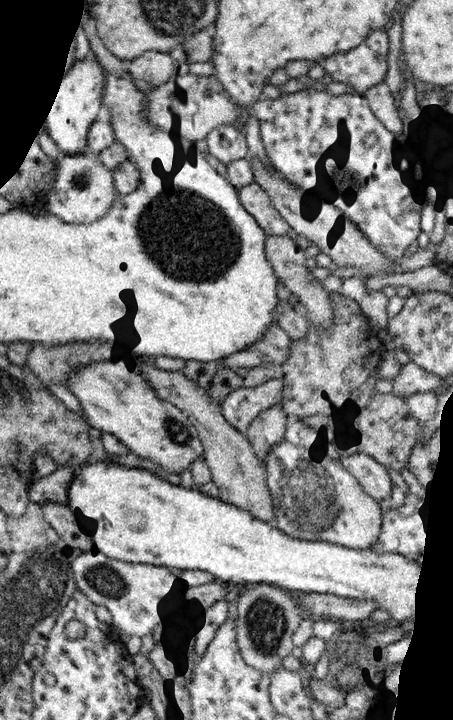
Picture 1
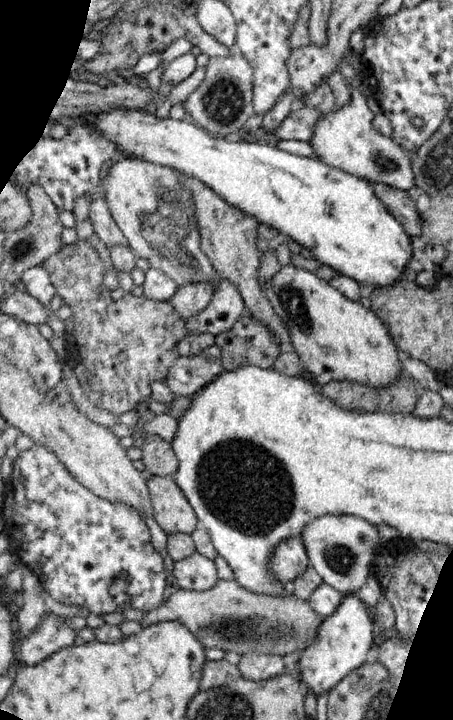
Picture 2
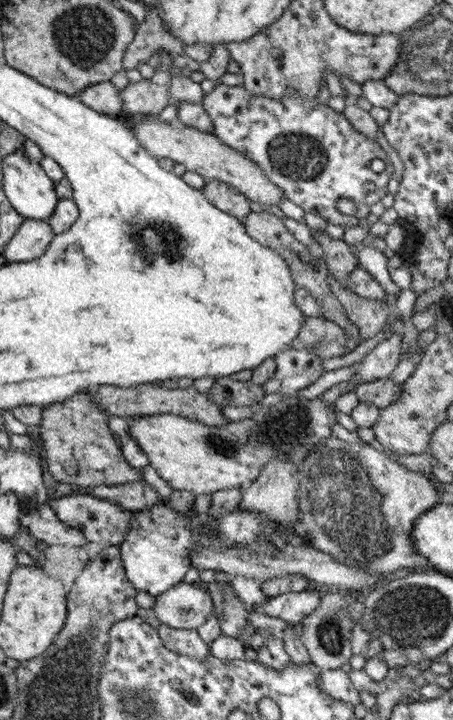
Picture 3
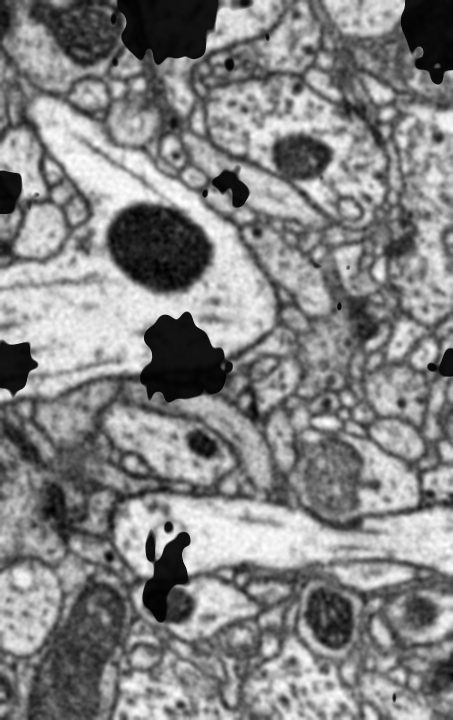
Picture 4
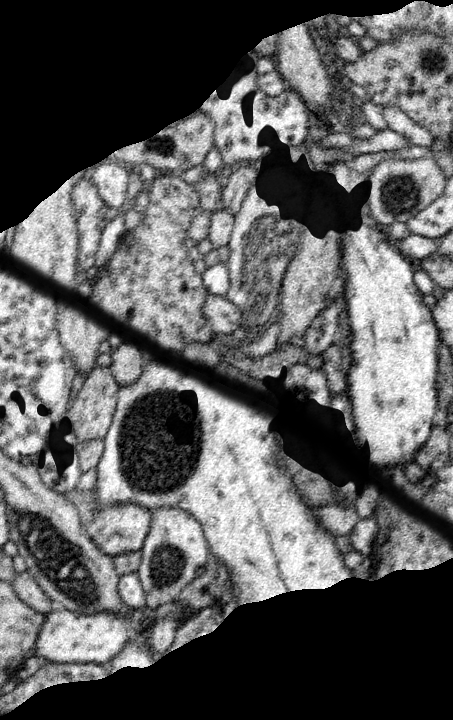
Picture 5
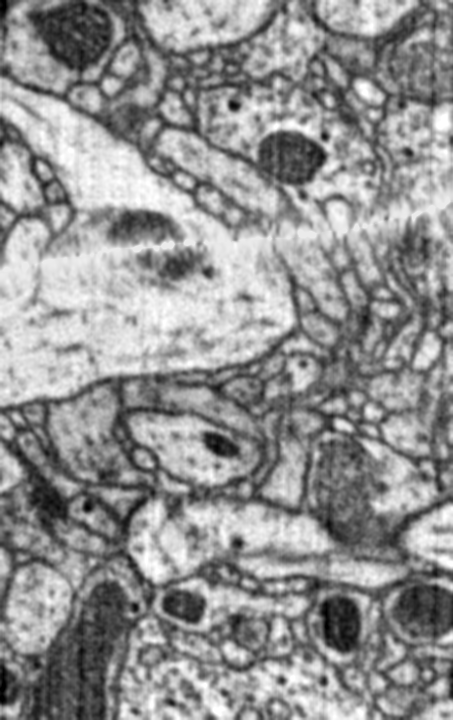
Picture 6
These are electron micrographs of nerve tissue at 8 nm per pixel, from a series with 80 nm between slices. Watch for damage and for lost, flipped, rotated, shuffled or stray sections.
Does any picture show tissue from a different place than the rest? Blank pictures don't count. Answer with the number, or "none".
none

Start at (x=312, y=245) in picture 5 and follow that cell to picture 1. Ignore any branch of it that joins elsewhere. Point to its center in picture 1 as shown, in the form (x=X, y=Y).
(x=241, y=478)

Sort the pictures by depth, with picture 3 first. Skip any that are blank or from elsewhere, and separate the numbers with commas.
3, 6, 4, 1, 2, 5

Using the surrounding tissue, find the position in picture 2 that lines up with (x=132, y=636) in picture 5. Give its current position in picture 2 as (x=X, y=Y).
(x=365, y=626)

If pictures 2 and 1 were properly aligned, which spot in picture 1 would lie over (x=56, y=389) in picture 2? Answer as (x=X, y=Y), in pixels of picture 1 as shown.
(x=391, y=306)

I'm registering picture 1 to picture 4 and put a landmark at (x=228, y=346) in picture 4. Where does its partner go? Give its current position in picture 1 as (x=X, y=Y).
(x=231, y=347)

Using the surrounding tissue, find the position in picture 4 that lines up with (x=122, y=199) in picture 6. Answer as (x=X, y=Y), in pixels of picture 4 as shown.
(x=131, y=197)

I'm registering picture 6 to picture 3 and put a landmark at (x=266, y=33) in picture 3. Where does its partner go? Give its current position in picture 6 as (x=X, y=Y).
(x=257, y=35)

